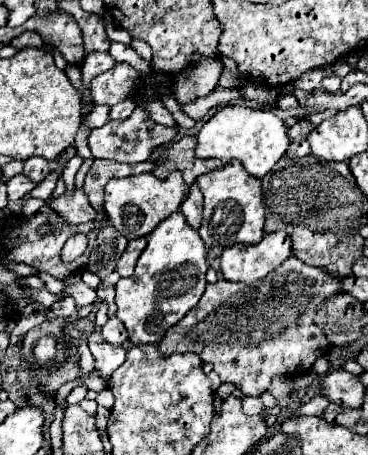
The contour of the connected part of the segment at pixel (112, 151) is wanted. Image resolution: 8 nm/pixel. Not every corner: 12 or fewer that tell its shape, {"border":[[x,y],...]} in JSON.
{"border":[[144,108],[88,136],[94,158],[136,164],[176,132]]}

